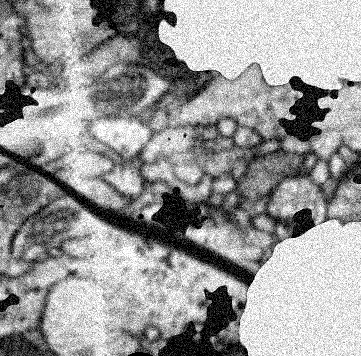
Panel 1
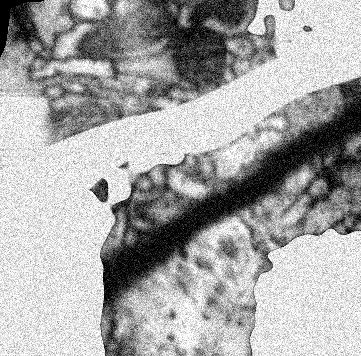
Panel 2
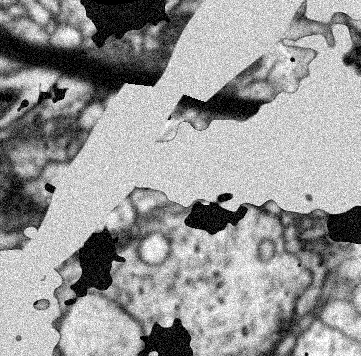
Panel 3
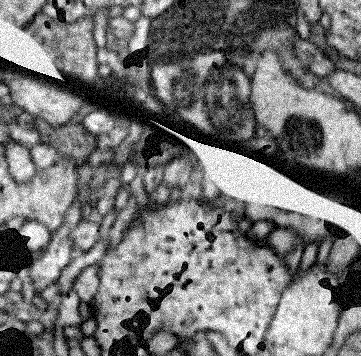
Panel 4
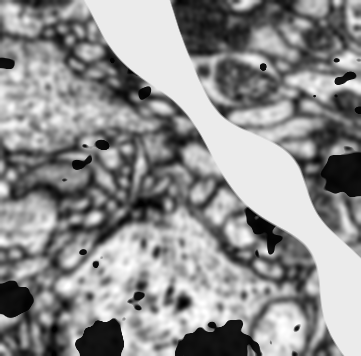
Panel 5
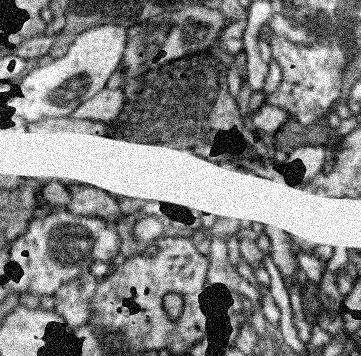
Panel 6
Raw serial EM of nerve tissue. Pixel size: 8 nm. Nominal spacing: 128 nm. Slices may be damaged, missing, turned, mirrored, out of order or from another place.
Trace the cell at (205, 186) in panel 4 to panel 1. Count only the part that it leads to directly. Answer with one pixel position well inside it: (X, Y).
(123, 179)

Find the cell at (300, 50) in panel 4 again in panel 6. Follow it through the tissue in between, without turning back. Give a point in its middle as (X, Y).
(36, 47)

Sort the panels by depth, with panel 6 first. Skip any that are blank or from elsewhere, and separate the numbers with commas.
6, 4, 5, 1, 3, 2

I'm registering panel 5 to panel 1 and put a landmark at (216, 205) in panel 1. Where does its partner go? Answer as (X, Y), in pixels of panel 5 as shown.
(131, 202)

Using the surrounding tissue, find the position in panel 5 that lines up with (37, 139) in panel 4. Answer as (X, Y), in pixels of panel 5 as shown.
(15, 173)

